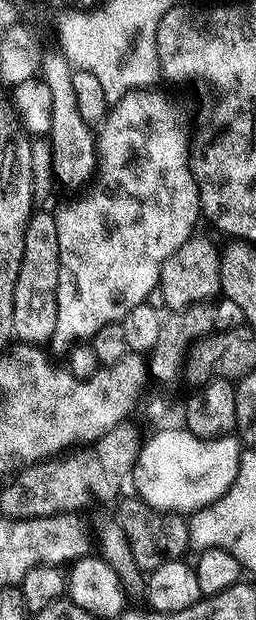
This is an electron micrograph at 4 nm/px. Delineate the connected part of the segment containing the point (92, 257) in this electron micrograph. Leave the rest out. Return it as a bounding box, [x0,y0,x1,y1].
[50,99,201,349]

